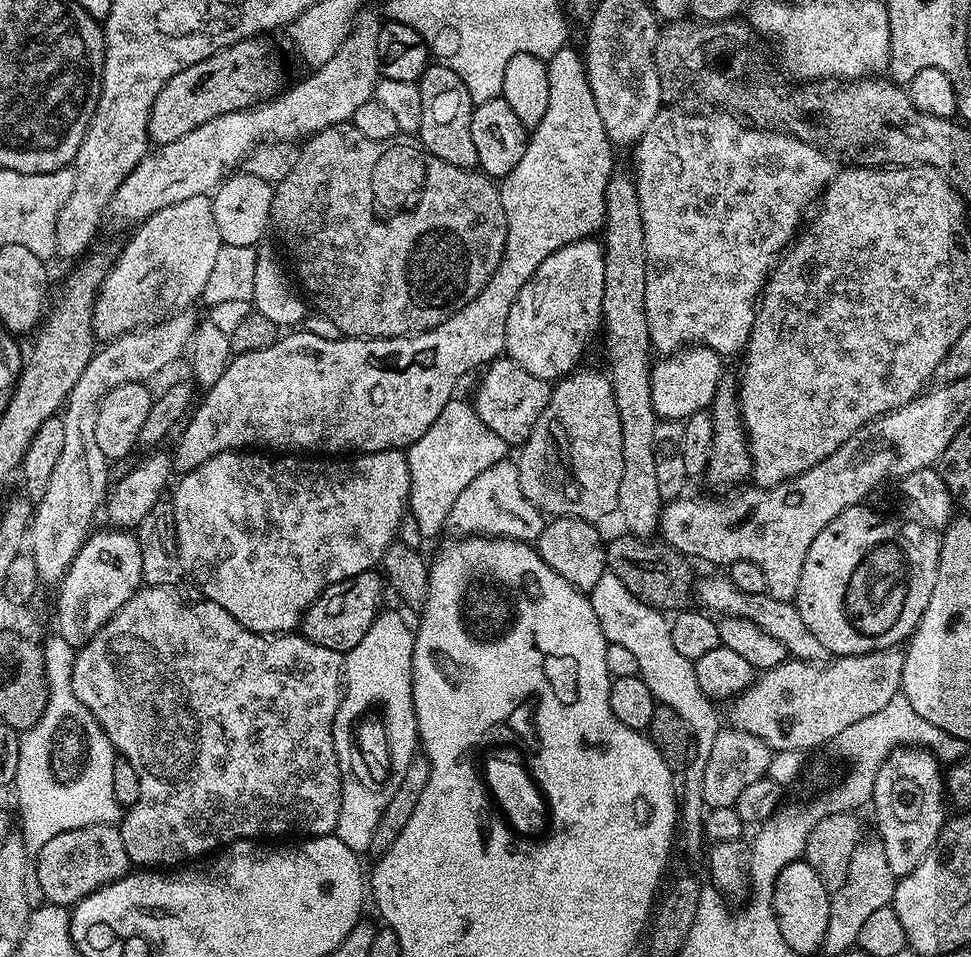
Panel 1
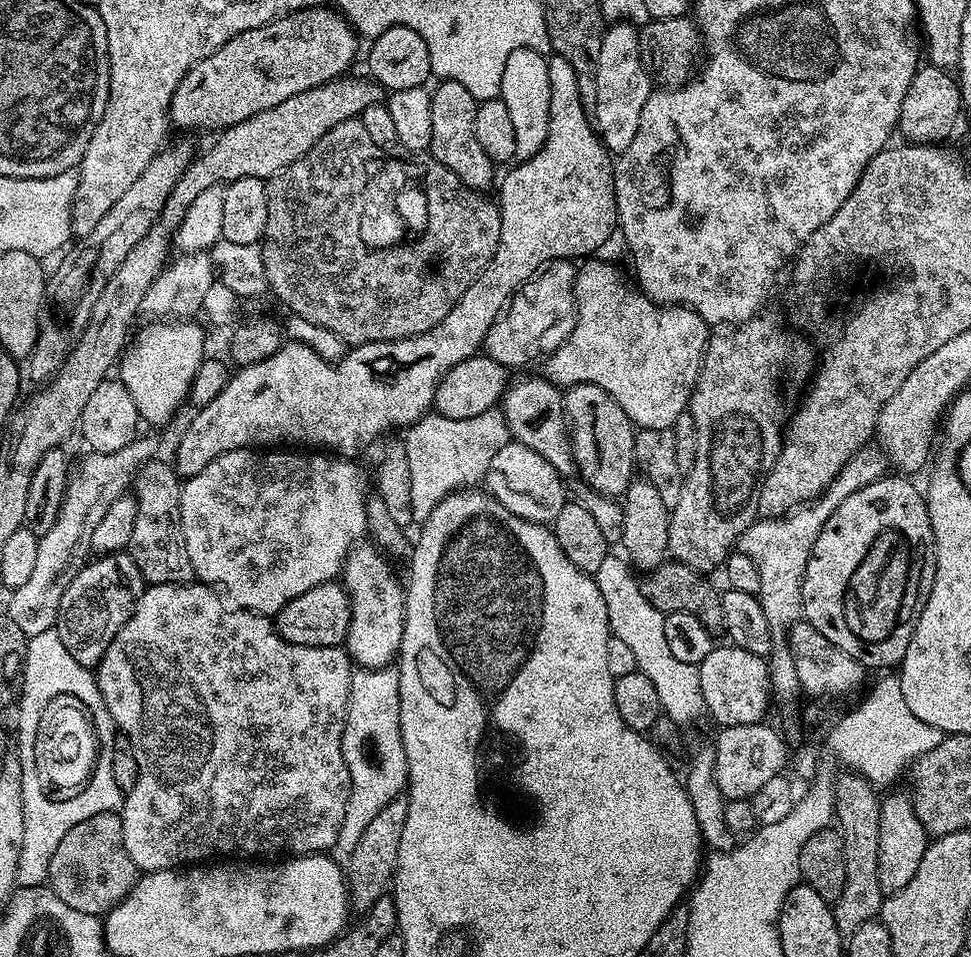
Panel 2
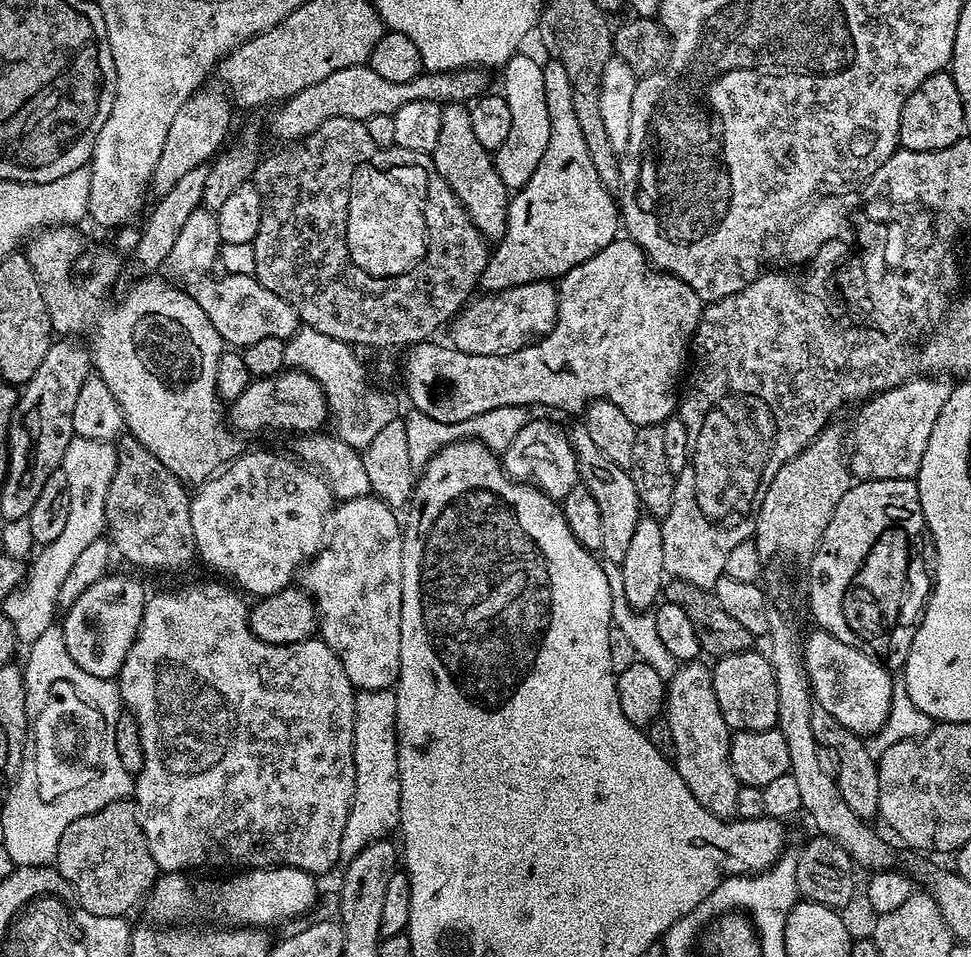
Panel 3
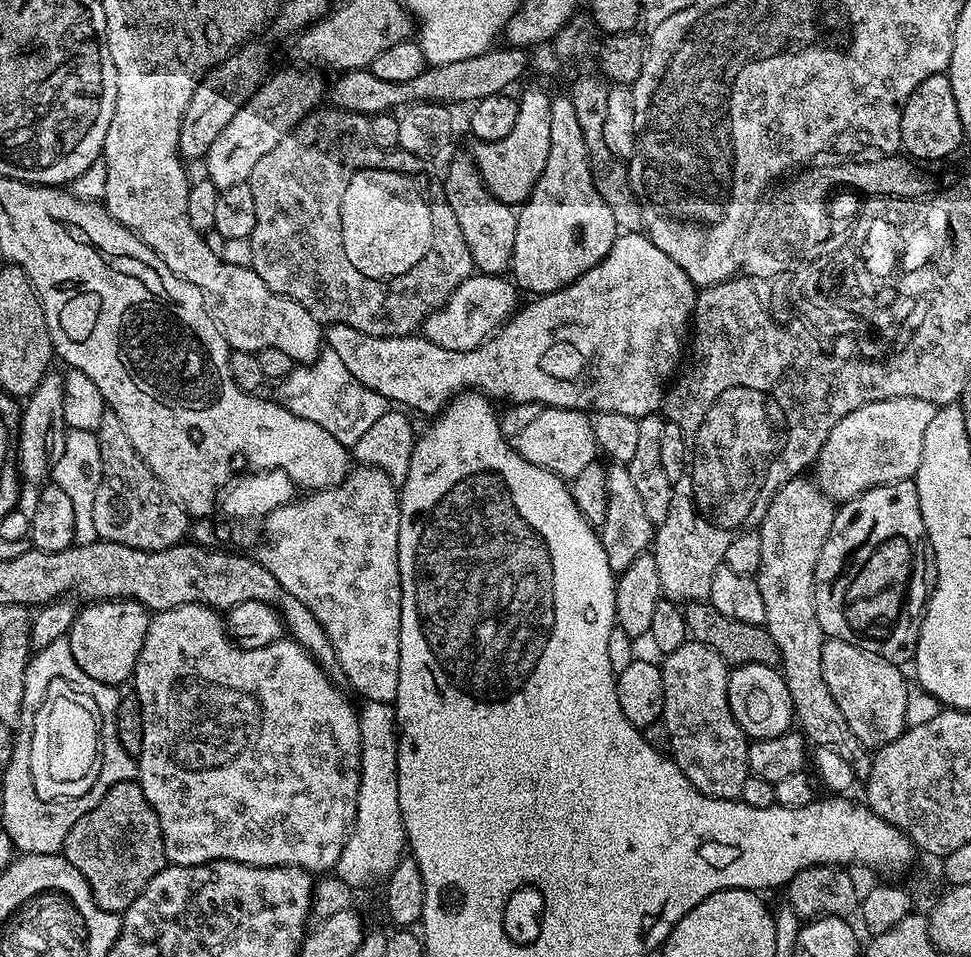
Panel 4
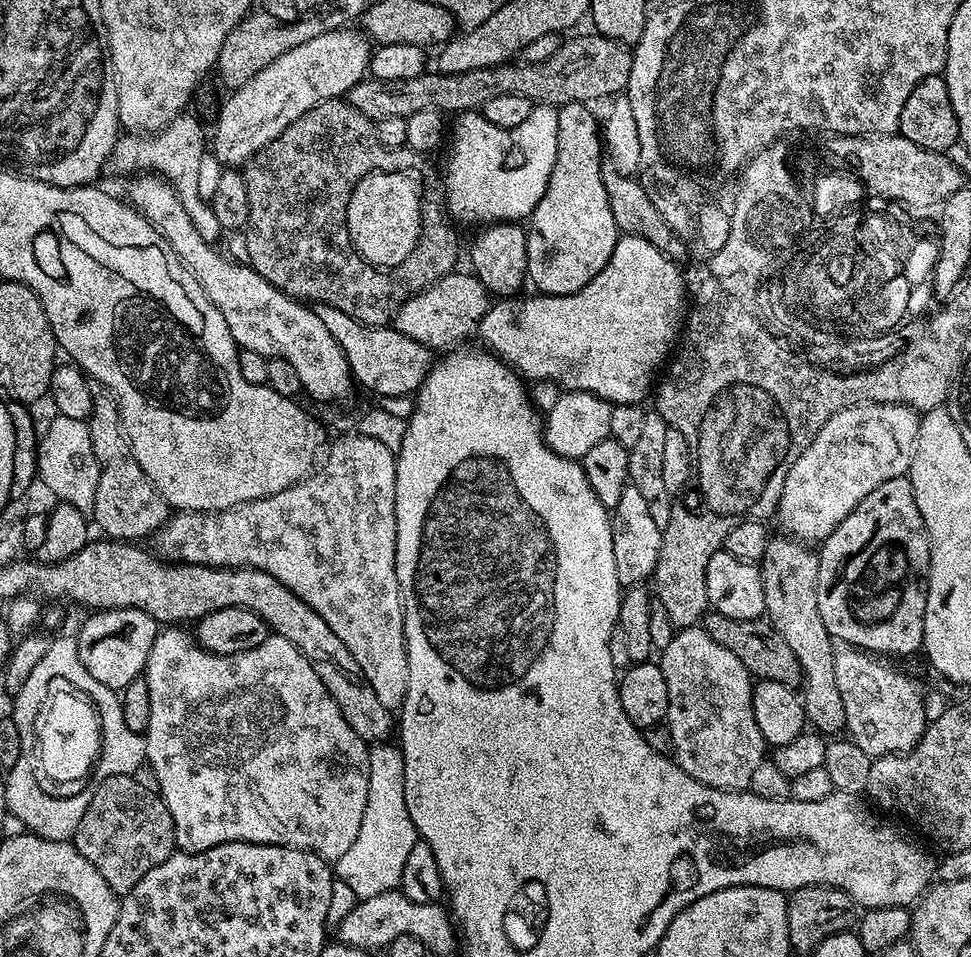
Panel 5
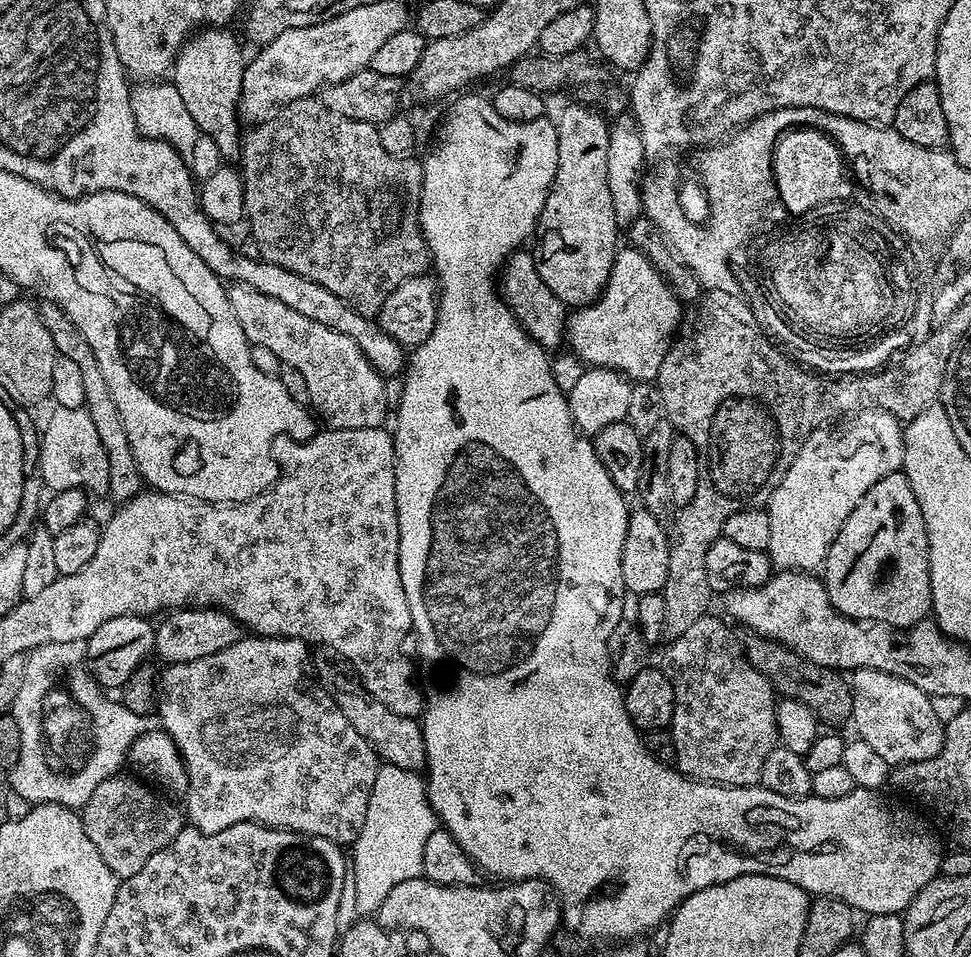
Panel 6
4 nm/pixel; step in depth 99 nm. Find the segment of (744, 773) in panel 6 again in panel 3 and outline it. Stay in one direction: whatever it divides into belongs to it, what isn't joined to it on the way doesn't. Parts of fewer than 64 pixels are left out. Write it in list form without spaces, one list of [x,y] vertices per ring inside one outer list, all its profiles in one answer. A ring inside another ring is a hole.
[[[681,663],[666,684],[666,719],[670,734],[674,734],[674,763],[678,774],[682,774],[682,782],[690,786],[690,794],[694,794],[694,798],[698,798],[698,802],[702,802],[702,806],[719,820],[731,820],[736,816],[738,790],[742,787],[730,762],[733,733],[726,726],[726,718],[722,718],[722,710],[718,710],[711,667],[700,663]]]

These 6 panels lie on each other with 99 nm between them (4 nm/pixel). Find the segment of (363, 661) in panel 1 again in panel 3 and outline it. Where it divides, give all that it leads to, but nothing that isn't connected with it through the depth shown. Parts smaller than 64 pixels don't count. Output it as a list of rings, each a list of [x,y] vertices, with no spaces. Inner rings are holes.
[[[395,691],[356,693],[354,706],[354,798],[350,814],[346,818],[346,830],[342,830],[340,859],[353,860],[359,852],[374,842],[391,837],[400,826],[400,775],[398,774],[398,742],[396,741]]]

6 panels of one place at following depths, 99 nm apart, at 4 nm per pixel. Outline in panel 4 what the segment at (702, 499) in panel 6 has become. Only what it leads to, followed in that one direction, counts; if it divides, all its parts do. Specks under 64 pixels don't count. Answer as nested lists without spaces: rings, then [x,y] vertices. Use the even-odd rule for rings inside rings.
[[[666,514],[666,522],[655,529],[654,543],[650,549],[650,555],[655,558],[658,566],[661,593],[667,599],[677,602],[707,601],[714,570],[723,565],[729,547],[728,535],[716,528],[708,528],[704,520],[690,522],[690,526],[680,528],[680,533],[674,534],[672,515]]]

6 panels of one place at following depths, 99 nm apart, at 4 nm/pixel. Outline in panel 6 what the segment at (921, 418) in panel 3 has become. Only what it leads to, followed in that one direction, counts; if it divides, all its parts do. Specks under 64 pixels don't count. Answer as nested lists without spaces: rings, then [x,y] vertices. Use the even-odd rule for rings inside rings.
[[[867,408],[849,415],[841,424],[841,428],[819,428],[806,438],[794,462],[790,462],[790,470],[786,470],[782,482],[766,501],[770,518],[767,554],[777,569],[819,569],[838,530],[842,530],[842,522],[850,518],[866,490],[874,482],[882,482],[886,474],[903,469],[904,430],[897,416]]]

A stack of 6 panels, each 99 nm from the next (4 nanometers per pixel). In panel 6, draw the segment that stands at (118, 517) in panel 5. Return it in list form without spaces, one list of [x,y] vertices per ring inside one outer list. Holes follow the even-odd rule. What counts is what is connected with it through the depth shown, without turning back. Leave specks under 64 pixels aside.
[[[44,302],[39,305],[40,315],[46,322],[46,330],[50,330],[50,338],[54,338],[54,346],[57,353],[66,358],[71,358],[82,374],[86,398],[83,409],[88,412],[90,419],[101,439],[102,448],[106,452],[106,459],[109,462],[109,488],[107,495],[116,499],[116,502],[123,502],[134,498],[142,491],[140,471],[136,465],[134,454],[130,450],[130,442],[126,438],[126,426],[122,426],[122,414],[118,414],[118,405],[114,403],[114,394],[110,394],[110,386],[106,386],[106,378],[102,378],[102,370],[98,367],[98,358],[94,358],[94,350],[90,346],[74,322],[66,318],[66,314],[57,304]]]

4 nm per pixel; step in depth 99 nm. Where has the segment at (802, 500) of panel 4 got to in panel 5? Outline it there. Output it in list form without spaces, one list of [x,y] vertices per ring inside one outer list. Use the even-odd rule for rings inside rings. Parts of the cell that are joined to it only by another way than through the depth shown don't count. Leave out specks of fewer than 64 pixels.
[[[787,534],[773,535],[766,546],[762,561],[764,574],[764,611],[767,623],[790,646],[800,663],[802,673],[802,699],[807,723],[821,734],[841,731],[845,727],[842,710],[842,694],[838,694],[838,682],[834,678],[834,662],[837,649],[832,635],[818,614],[818,562],[819,555],[812,552],[807,543]]]

